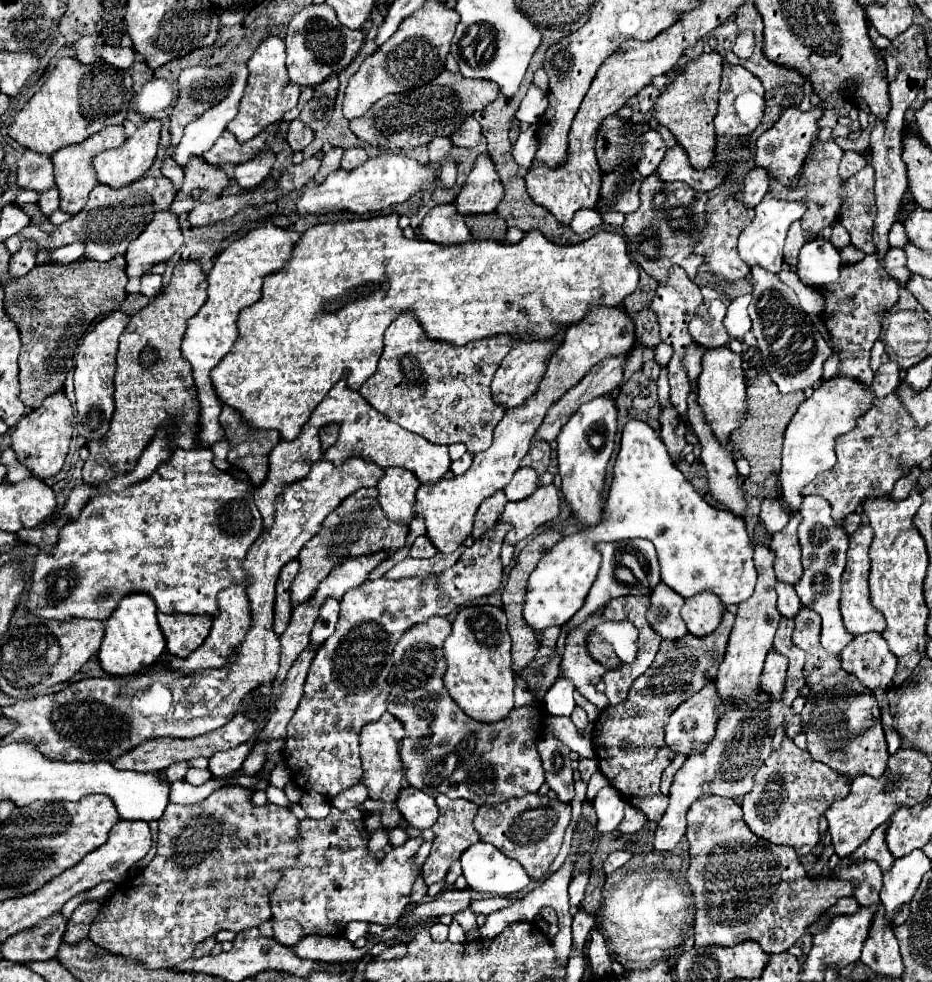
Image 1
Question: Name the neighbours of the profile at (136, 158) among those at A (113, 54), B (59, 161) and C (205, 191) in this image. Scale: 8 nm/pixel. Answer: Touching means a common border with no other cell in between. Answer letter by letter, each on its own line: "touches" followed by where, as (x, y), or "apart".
A: apart
B: touches (102, 152)
C: apart

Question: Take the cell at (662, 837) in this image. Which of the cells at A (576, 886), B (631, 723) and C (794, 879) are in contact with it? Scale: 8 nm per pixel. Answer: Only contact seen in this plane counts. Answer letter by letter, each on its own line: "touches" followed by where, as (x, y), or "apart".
A: apart
B: touches (665, 810)
C: touches (687, 813)

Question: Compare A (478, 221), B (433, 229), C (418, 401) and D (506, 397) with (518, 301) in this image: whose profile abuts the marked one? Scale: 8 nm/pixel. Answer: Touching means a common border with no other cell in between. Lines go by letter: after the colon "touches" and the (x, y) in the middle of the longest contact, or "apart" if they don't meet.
A: touches (490, 240)
B: touches (443, 244)
C: touches (428, 339)
D: touches (535, 339)

